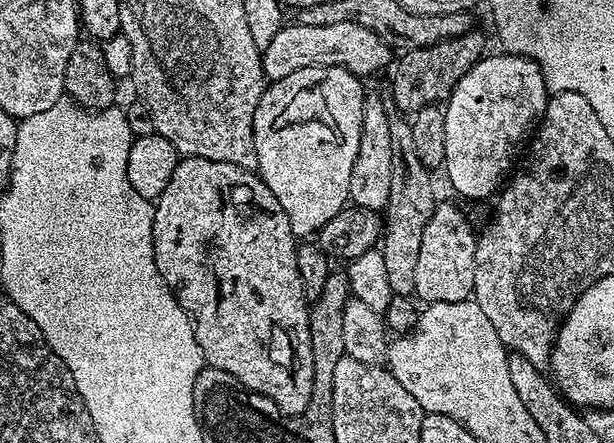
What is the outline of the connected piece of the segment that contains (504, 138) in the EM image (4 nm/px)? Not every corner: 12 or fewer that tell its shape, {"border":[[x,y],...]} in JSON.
{"border":[[487,54],[443,108],[443,168],[494,197],[549,99],[530,56]]}

